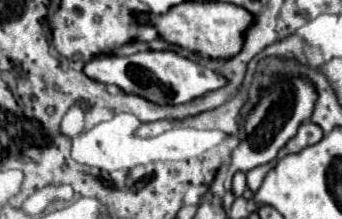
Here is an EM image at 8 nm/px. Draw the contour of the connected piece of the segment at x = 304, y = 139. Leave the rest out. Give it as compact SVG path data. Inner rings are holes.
M305 122L305 124L301 124L299 126L299 130L297 130L297 136L295 138L291 138L281 150L279 150L279 154L277 154L277 160L281 160L283 156L287 156L287 154L297 154L297 152L301 152L303 148L307 148L307 146L313 146L313 144L317 144L319 140L323 138L323 132L321 132L321 128L317 126L317 124L313 124L313 122Z

